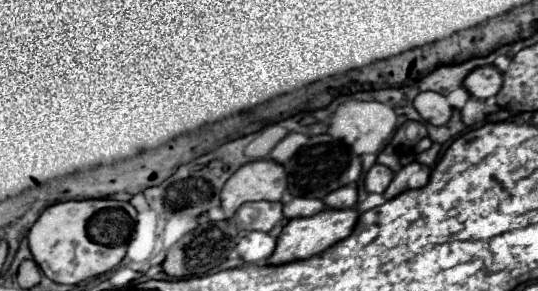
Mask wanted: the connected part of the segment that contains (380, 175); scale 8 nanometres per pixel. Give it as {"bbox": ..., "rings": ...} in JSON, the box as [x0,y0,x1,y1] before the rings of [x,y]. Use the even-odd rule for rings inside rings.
{"bbox":[364,163,394,193],"rings":[[[376,163],[376,165],[368,171],[368,175],[366,175],[366,179],[364,179],[364,187],[366,187],[368,193],[384,193],[384,191],[388,189],[392,177],[394,177],[392,169]]]}

